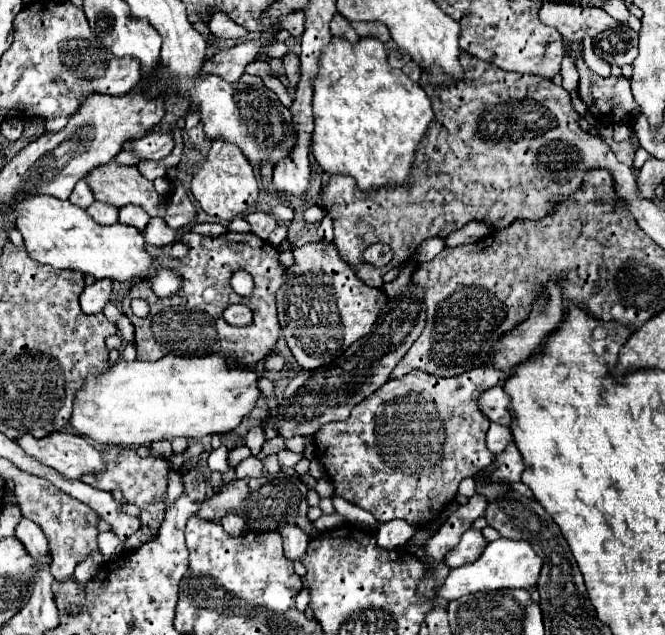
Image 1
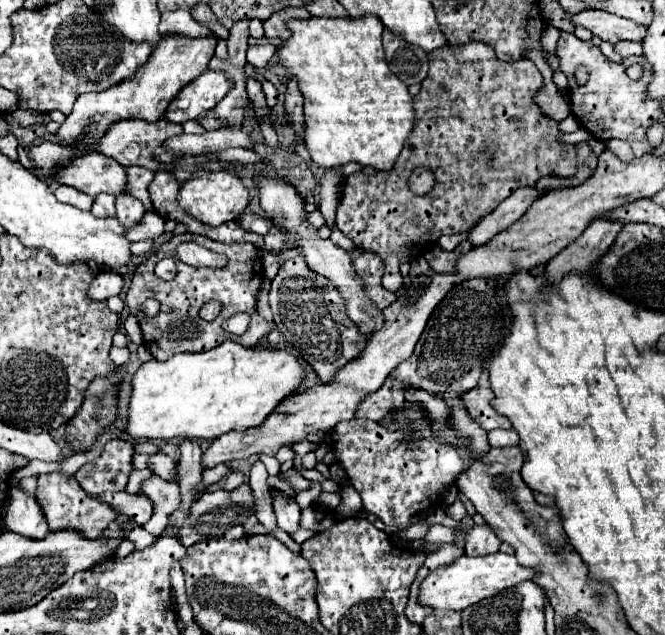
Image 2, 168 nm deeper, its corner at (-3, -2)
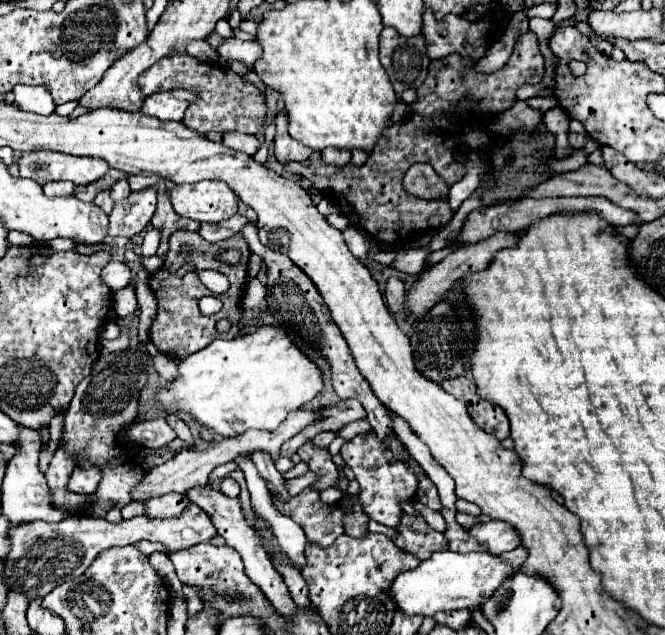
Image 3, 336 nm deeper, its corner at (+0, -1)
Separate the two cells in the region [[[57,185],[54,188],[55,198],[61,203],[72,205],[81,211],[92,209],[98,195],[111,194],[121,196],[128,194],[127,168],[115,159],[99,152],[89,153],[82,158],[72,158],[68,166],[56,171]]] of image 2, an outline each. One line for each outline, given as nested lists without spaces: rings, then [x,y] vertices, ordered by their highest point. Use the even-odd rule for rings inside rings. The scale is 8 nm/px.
[[[99,152],[72,158],[68,166],[56,171],[57,184],[70,185],[87,193],[93,200],[98,195],[128,194],[127,168]]]
[[[57,184],[54,188],[55,198],[61,203],[72,205],[81,211],[89,211],[92,209],[94,200],[87,193],[83,193],[80,189],[70,187],[70,185]]]

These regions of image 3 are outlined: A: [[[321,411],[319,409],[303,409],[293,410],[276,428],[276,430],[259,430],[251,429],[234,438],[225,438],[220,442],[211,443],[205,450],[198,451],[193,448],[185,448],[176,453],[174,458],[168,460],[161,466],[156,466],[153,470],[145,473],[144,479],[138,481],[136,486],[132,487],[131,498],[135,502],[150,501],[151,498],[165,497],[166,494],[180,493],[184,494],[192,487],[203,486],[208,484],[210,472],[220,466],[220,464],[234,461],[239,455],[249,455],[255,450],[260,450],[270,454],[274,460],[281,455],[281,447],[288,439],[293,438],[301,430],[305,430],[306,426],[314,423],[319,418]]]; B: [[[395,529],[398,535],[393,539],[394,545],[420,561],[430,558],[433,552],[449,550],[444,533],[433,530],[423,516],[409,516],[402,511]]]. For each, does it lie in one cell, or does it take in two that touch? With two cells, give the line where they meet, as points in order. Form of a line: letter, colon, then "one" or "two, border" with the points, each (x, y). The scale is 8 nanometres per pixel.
A: one
B: one

